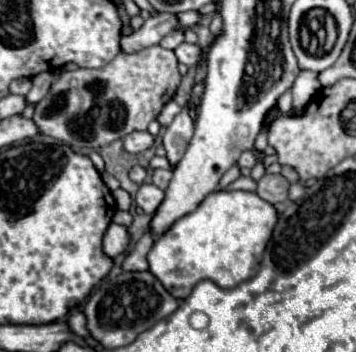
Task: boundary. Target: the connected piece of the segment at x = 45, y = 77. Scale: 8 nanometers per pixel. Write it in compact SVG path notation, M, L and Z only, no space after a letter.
M42 72L42 74L38 74L38 76L34 76L32 78L32 82L34 82L34 86L32 86L32 90L28 92L28 104L34 104L34 102L40 102L48 92L50 92L50 86L52 86L52 80L54 80L54 76L50 74L50 72Z

